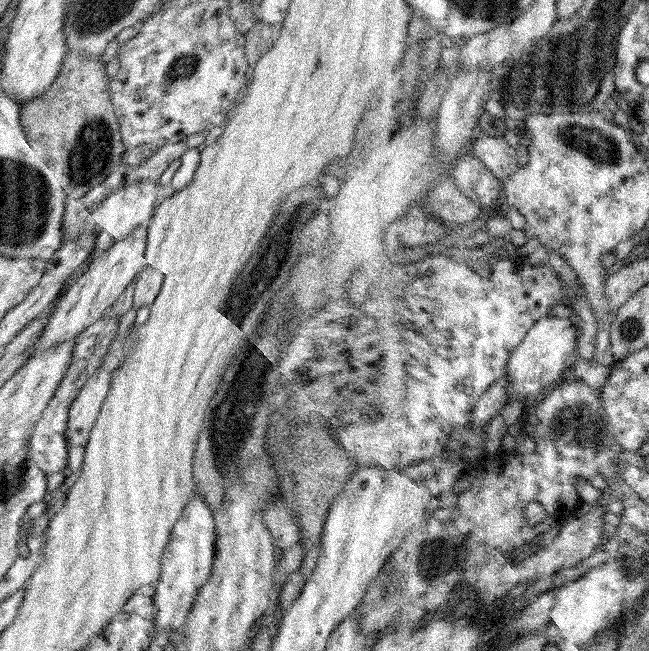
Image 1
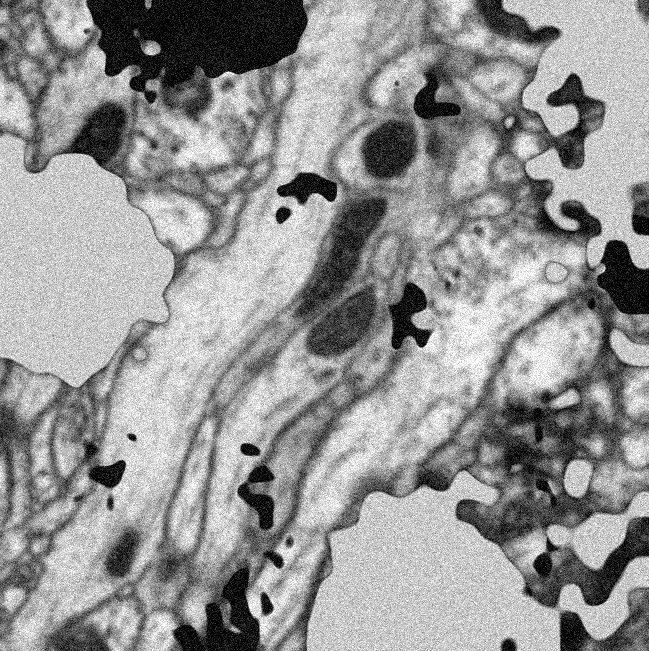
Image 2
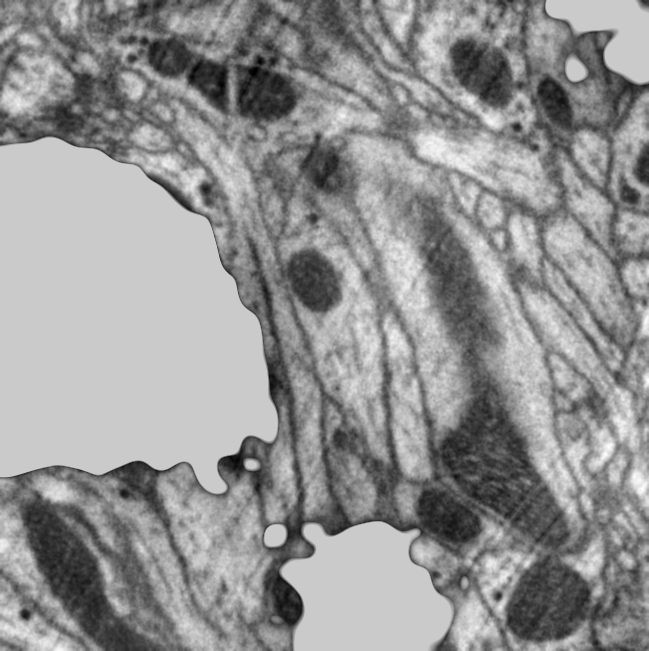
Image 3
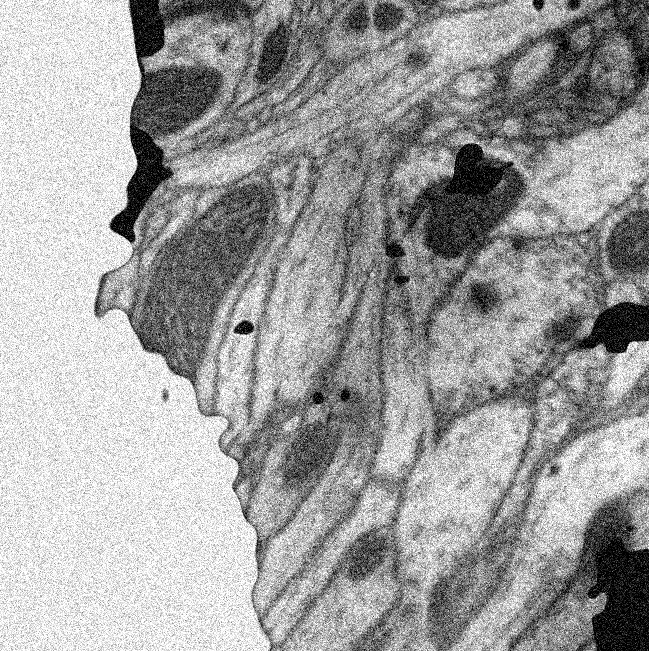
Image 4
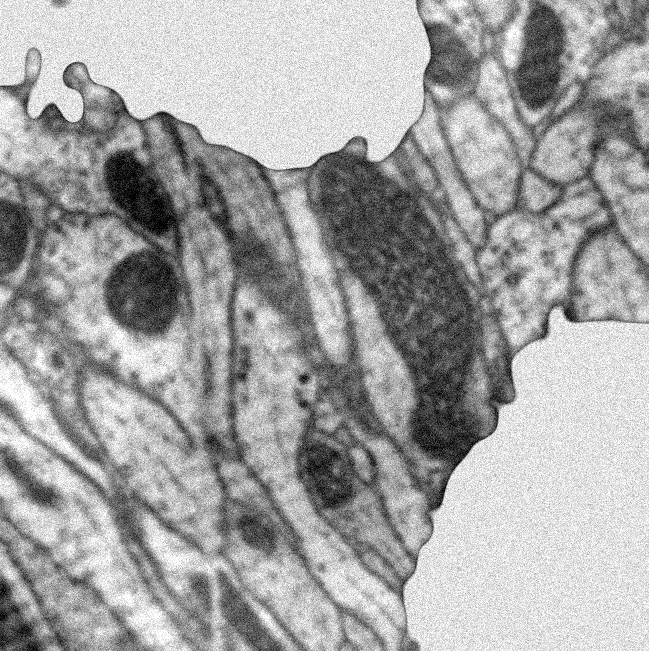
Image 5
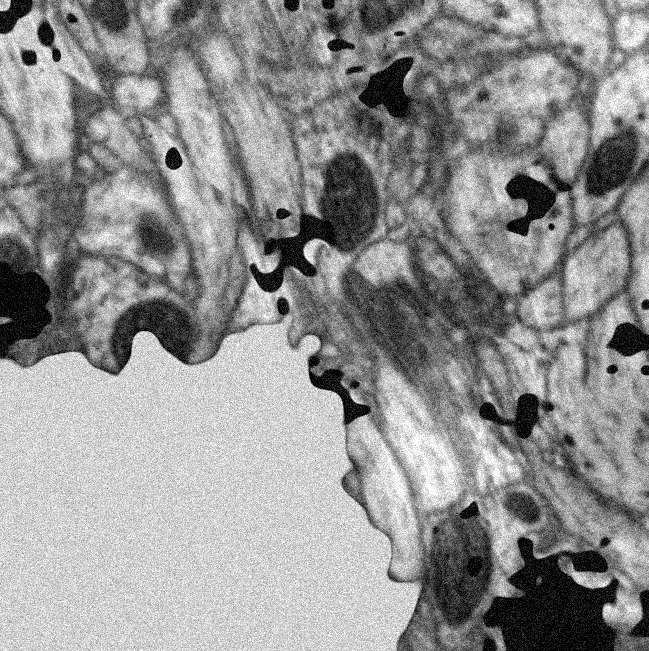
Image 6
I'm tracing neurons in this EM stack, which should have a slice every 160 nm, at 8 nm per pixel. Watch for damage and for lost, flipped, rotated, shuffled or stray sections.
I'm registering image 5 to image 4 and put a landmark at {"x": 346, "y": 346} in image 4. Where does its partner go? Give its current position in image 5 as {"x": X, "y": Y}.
{"x": 265, "y": 345}

